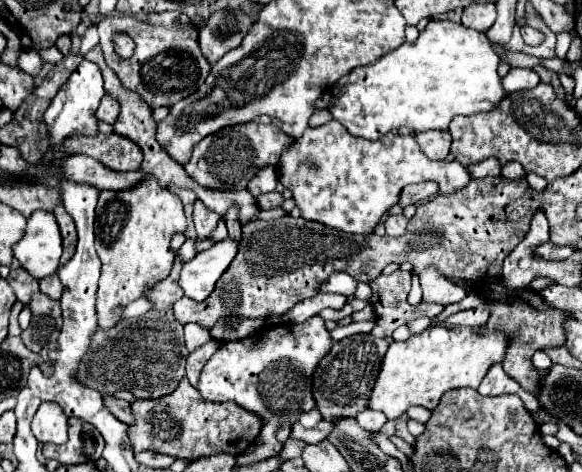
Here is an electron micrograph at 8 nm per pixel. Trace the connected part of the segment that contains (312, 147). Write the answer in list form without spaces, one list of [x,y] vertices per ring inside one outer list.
[[[329,121],[315,129],[307,129],[299,139],[295,139],[293,145],[281,153],[281,159],[277,163],[277,177],[285,189],[291,189],[295,205],[301,209],[303,219],[323,223],[337,231],[359,233],[359,235],[373,233],[379,219],[399,201],[401,189],[409,183],[435,181],[441,193],[455,193],[471,181],[471,175],[459,161],[427,159],[427,155],[423,155],[413,135],[387,133],[377,141],[367,141],[347,135],[347,131],[343,131],[343,125],[335,121]]]

